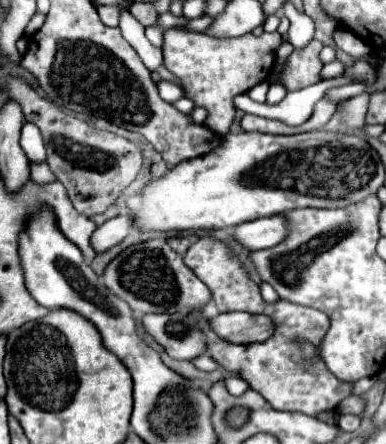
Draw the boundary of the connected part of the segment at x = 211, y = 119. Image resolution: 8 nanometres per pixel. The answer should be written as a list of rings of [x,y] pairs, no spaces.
[[[173,27],[165,31],[163,61],[165,67],[179,79],[185,97],[189,97],[197,107],[207,109],[205,127],[223,137],[229,133],[231,123],[235,119],[233,99],[239,93],[245,93],[267,79],[273,69],[277,57],[275,51],[281,47],[281,41],[283,39],[277,31],[263,33],[261,37],[249,33],[237,39],[211,39],[203,33],[189,33]]]

